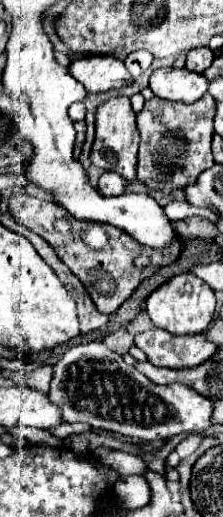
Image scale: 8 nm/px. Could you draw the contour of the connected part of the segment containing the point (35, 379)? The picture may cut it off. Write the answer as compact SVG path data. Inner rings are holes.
M43 364L43 366L39 366L37 370L33 370L33 372L29 372L27 376L25 376L25 384L29 386L29 388L35 388L35 390L39 390L39 392L47 392L49 390L49 382L51 382L51 366L49 364Z

